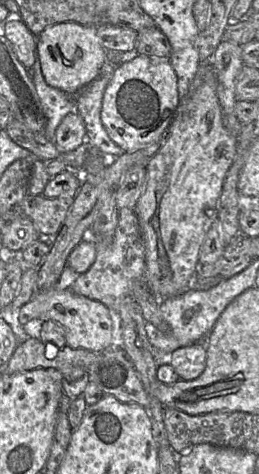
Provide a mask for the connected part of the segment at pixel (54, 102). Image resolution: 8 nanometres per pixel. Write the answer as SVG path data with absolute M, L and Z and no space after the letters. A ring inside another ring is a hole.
M37 48L35 62L31 68L33 69L32 80L34 82L38 98L40 100L42 110L46 117L46 125L43 130L43 134L46 136L47 139L54 141L55 131L61 120L68 113L76 111L75 95L68 95L67 93L57 88L51 87L46 83L41 70L40 61L38 59Z

